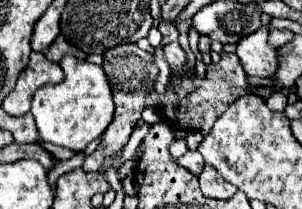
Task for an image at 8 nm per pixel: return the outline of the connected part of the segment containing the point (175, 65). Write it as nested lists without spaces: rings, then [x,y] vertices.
[[[169,43],[165,49],[165,61],[169,63],[171,69],[171,77],[169,77],[169,85],[167,91],[163,95],[157,93],[149,93],[145,97],[145,107],[153,107],[161,113],[161,117],[173,123],[175,129],[183,129],[183,131],[199,131],[203,135],[207,135],[213,127],[213,123],[217,121],[217,117],[221,113],[227,111],[227,107],[231,103],[235,103],[239,97],[253,93],[253,85],[249,85],[246,73],[241,69],[241,63],[235,53],[223,53],[219,63],[211,63],[207,65],[205,77],[199,77],[195,67],[187,69],[187,55],[185,51],[179,47],[179,43]]]

